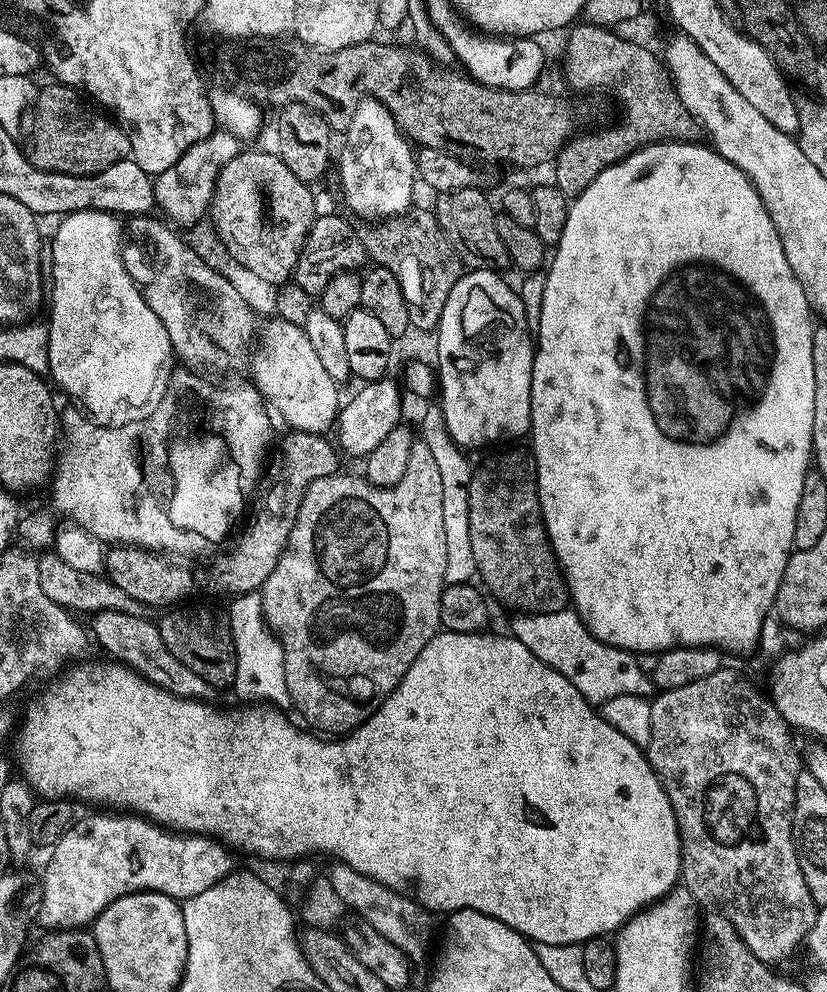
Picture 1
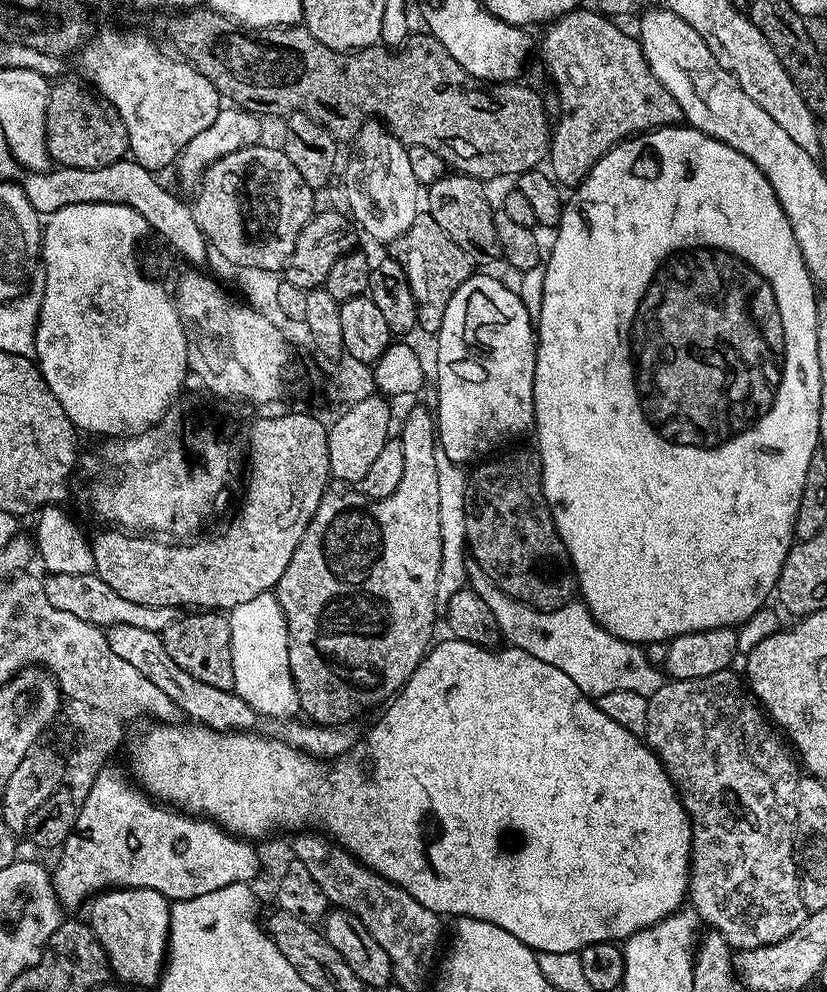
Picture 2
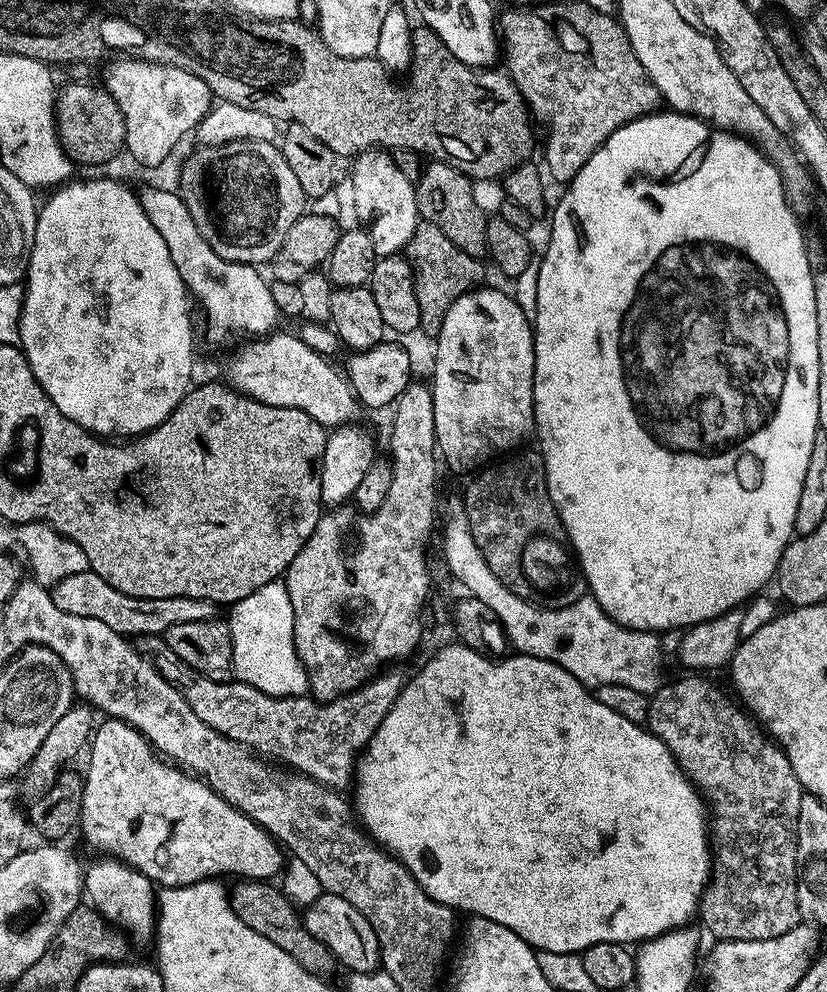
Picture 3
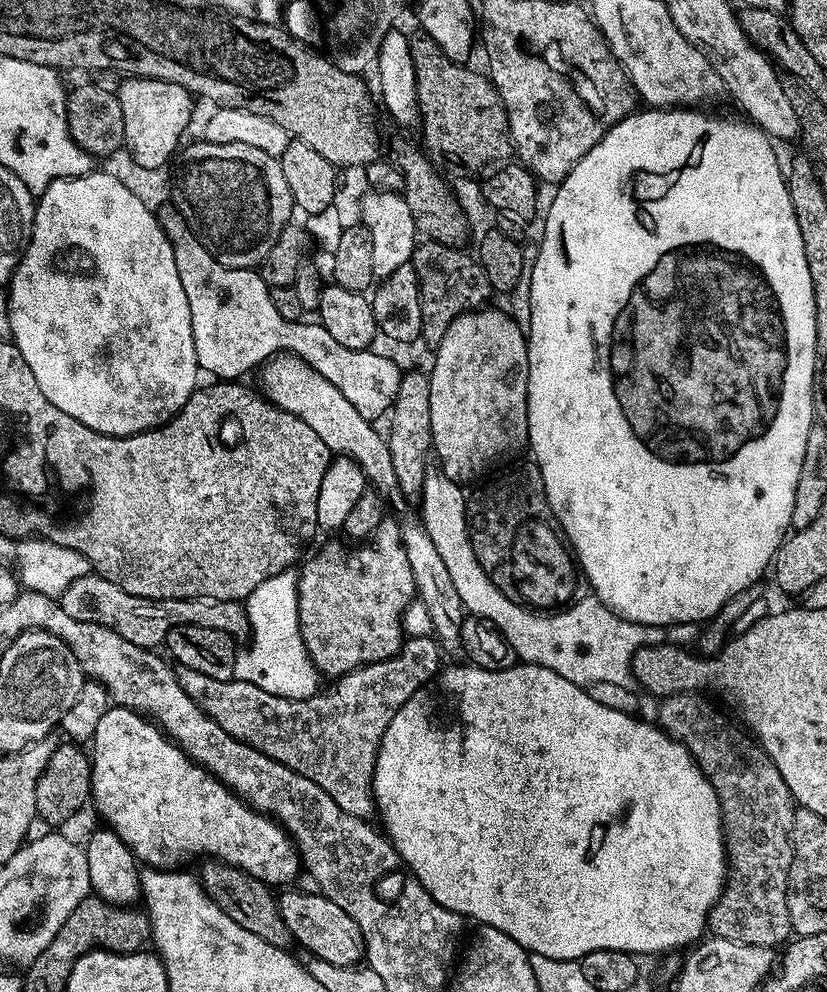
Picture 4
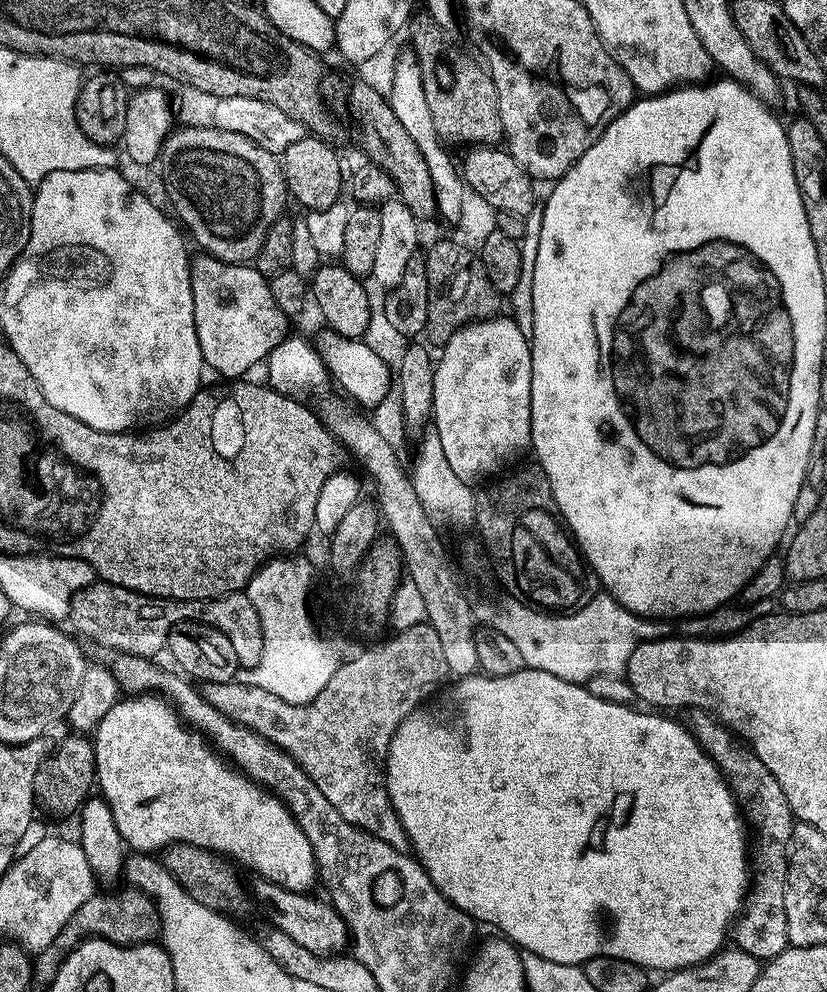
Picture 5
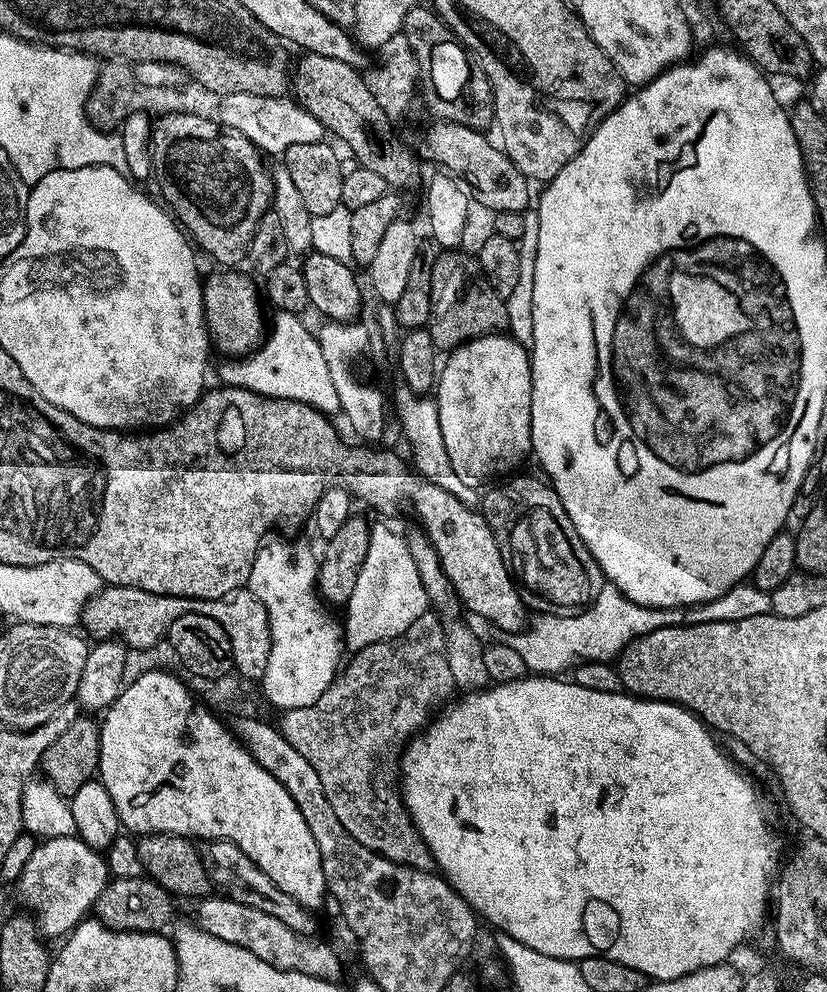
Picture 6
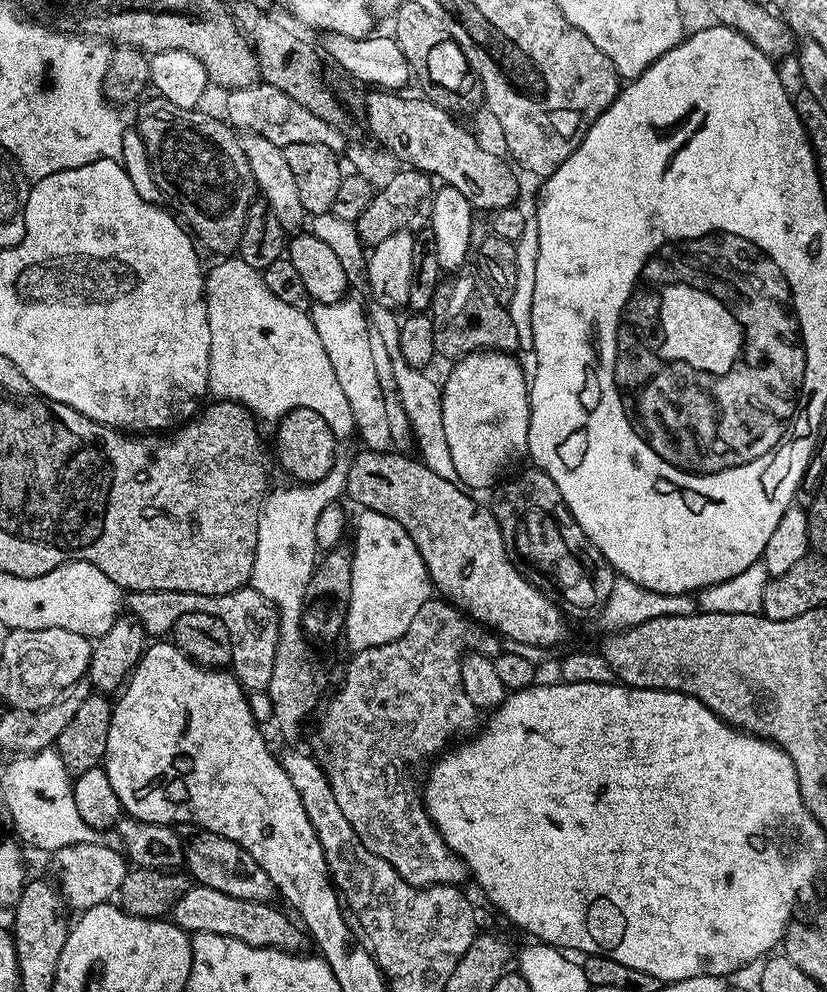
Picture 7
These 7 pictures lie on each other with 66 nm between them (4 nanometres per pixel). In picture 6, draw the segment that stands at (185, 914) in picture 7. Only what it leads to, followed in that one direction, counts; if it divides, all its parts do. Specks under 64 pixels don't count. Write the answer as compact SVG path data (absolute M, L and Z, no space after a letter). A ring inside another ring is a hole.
M208 894L196 905L195 919L199 927L218 940L225 940L231 944L242 946L250 950L252 956L262 958L264 963L273 964L277 970L296 971L297 968L308 968L308 976L314 972L336 972L336 963L342 960L341 953L335 952L328 944L323 944L315 935L303 936L278 921L271 914L262 910L240 905L238 902L227 898L225 895ZM200 919L200 920L199 920ZM256 940L280 940L276 948L256 948Z

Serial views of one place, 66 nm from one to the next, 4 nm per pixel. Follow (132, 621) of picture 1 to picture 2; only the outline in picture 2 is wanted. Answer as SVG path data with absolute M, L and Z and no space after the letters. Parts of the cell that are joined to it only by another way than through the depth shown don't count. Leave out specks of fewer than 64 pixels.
M114 624L107 629L106 635L110 650L114 650L118 658L130 662L130 666L142 670L142 674L146 674L146 678L150 678L150 682L154 682L154 686L158 686L158 690L162 690L162 694L166 694L166 698L170 698L170 702L174 702L174 706L178 706L189 721L217 728L219 732L252 730L257 727L258 713L255 709L237 696L235 691L227 692L215 686L206 686L206 682L198 682L198 678L186 674L186 670L182 670L182 666L178 666L178 662L166 654L166 646L159 632L142 630L139 626L129 624Z

